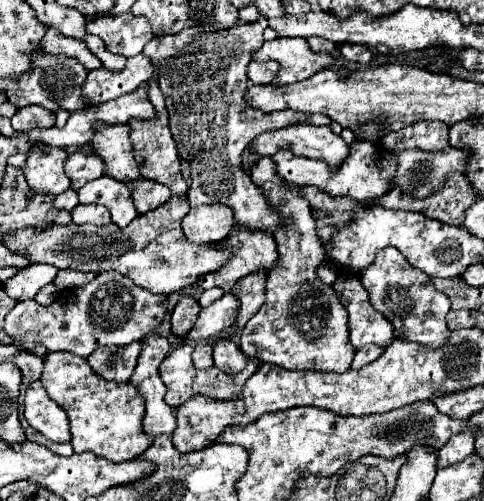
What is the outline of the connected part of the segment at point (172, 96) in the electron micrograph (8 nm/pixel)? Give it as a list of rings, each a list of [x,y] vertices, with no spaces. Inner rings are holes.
[[[259,18],[253,24],[237,24],[227,30],[215,30],[215,32],[197,32],[197,34],[171,34],[171,36],[155,36],[145,48],[143,56],[147,56],[153,66],[155,66],[155,78],[159,82],[159,88],[165,96],[165,104],[169,110],[169,128],[173,138],[177,140],[177,150],[179,156],[191,162],[191,186],[187,192],[189,206],[199,206],[199,204],[227,204],[233,214],[235,214],[235,224],[251,230],[261,230],[267,234],[275,234],[279,228],[283,228],[283,216],[277,208],[271,206],[267,200],[263,188],[259,188],[251,176],[241,168],[241,154],[245,146],[257,138],[263,132],[287,128],[291,124],[331,124],[331,118],[325,114],[315,114],[307,116],[303,112],[279,112],[279,114],[265,114],[265,112],[255,112],[247,104],[243,104],[243,92],[247,88],[247,64],[251,62],[249,52],[259,48],[263,44],[263,30],[267,26],[267,20]]]

